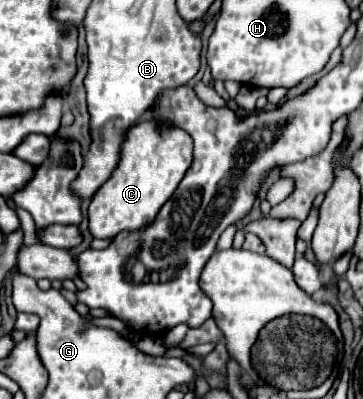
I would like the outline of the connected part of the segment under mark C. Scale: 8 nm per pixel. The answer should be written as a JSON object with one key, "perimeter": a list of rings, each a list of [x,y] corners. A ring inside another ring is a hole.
{"perimeter":[[[155,120],[127,130],[121,144],[121,160],[109,180],[95,192],[89,204],[89,230],[95,238],[115,238],[123,230],[139,230],[153,222],[161,206],[171,198],[193,162],[193,140],[181,128],[157,126]]]}

